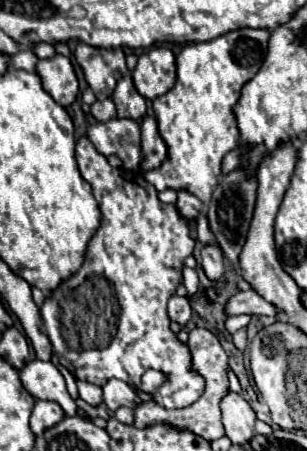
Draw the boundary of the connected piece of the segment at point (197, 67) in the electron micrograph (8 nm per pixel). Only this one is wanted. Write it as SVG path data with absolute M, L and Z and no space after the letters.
M240 29L222 35L208 45L186 45L176 57L178 77L170 93L154 99L154 111L160 135L168 145L168 161L174 171L168 181L168 163L162 163L154 171L142 171L144 179L158 191L164 189L186 189L204 203L210 201L216 179L220 177L222 157L236 149L238 127L232 113L240 89L250 81L266 59L268 51L268 29Z

